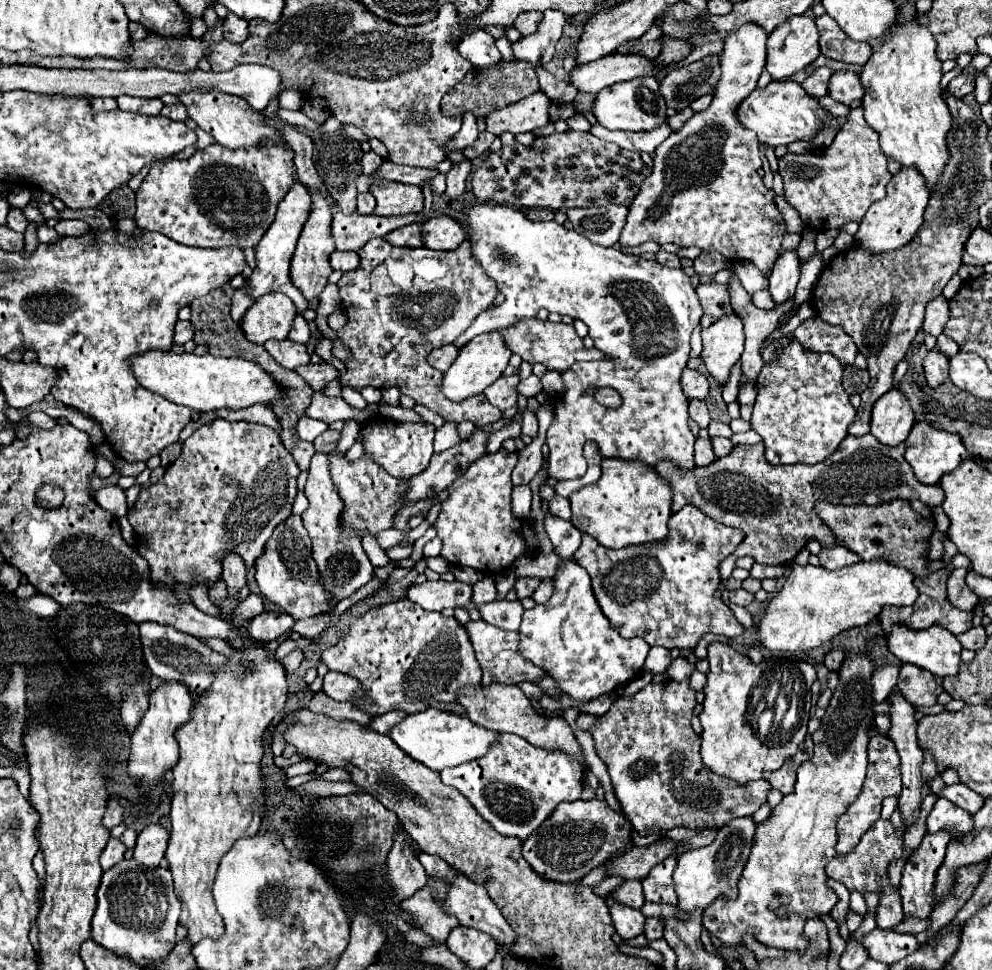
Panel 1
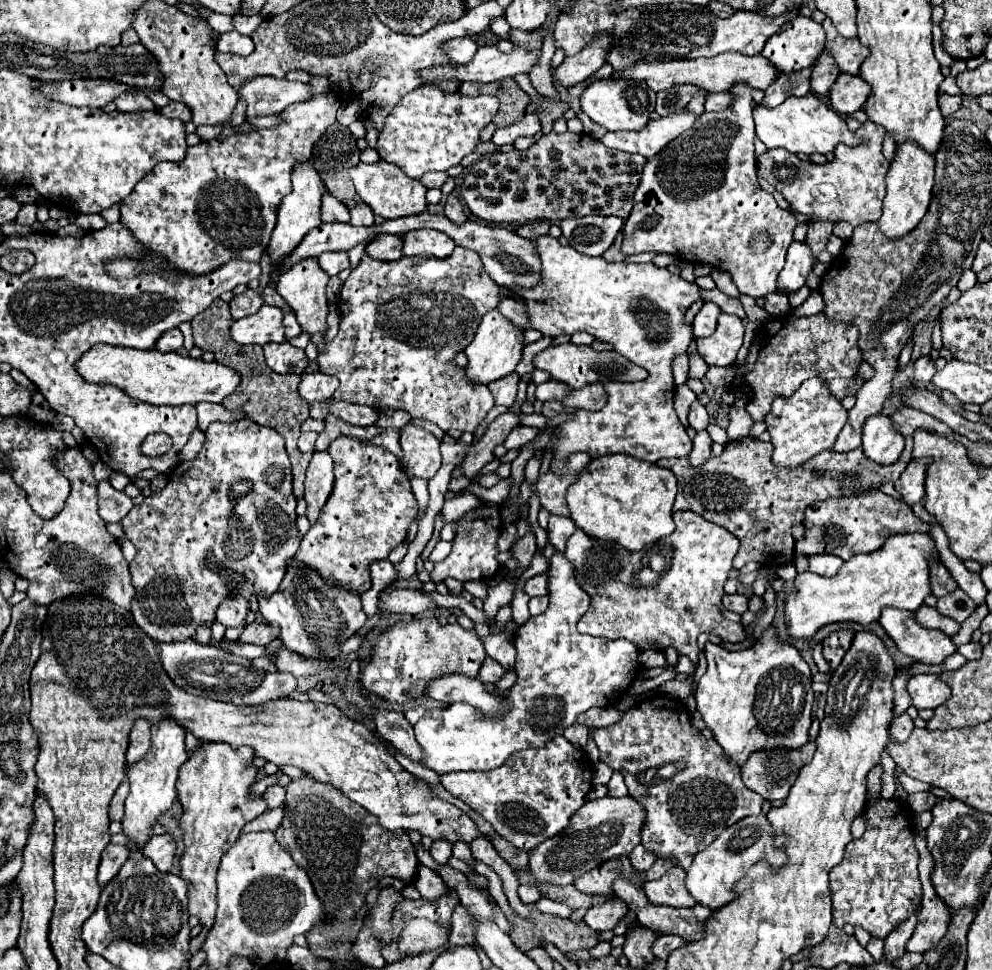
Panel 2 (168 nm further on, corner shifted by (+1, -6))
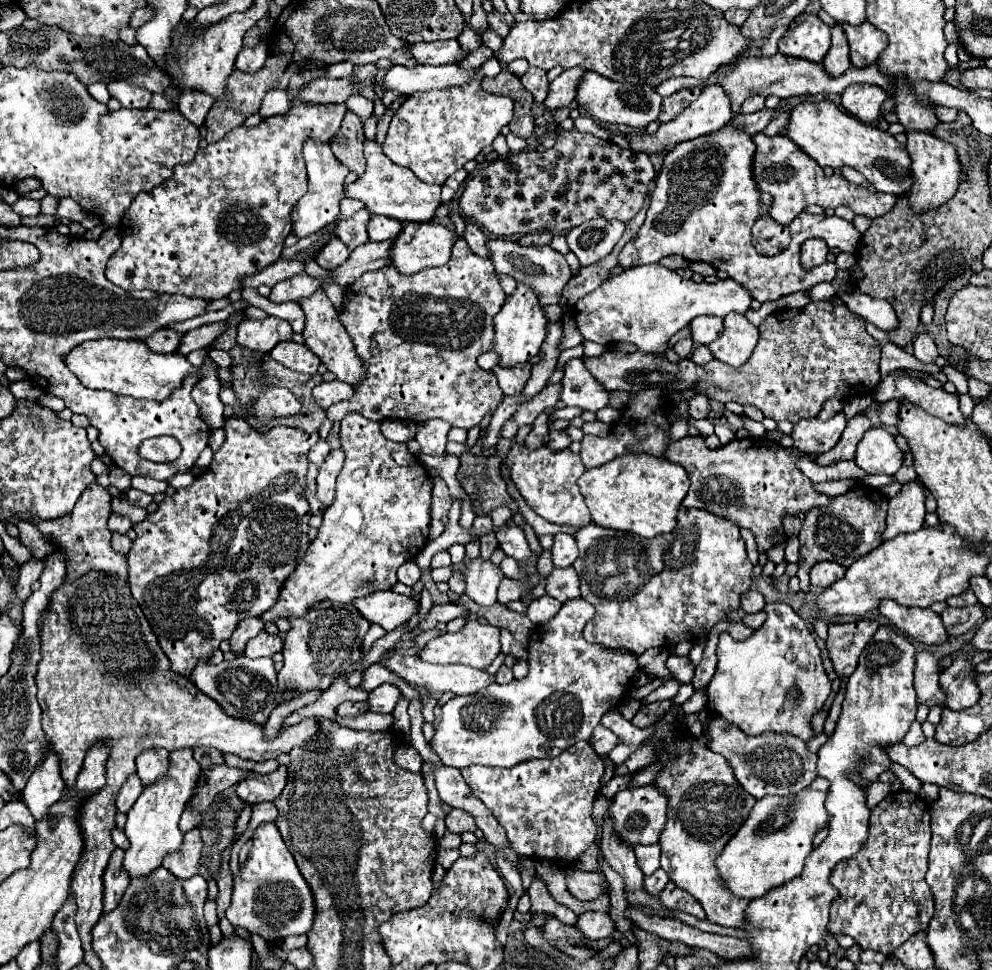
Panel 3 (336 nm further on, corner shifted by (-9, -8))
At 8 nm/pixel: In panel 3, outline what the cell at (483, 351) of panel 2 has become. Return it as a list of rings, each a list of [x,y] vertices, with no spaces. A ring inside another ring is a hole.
[[[518,284],[516,292],[506,298],[502,310],[494,316],[494,346],[492,350],[500,356],[498,364],[504,368],[512,368],[518,364],[526,364],[540,352],[540,346],[546,338],[546,318],[542,306],[536,300],[536,294],[524,284]]]

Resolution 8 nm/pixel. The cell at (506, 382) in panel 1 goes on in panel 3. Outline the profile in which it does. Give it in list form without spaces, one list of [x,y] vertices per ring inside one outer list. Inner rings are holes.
[[[522,364],[520,368],[496,368],[494,366],[494,376],[498,378],[498,384],[506,396],[520,396],[526,380],[530,378],[532,364]]]

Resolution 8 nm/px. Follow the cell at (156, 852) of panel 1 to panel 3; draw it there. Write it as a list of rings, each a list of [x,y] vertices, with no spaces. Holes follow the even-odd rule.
[[[194,828],[186,832],[184,842],[176,852],[168,852],[168,856],[164,856],[162,866],[168,868],[176,878],[192,878],[194,874],[198,874],[200,850],[202,850],[202,838],[198,828]]]

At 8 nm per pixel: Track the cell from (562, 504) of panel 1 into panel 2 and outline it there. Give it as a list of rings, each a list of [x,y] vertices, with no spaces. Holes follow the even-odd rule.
[[[550,516],[548,542],[554,546],[556,552],[566,550],[566,542],[574,532],[576,532],[576,524],[570,518],[566,518],[566,516]]]

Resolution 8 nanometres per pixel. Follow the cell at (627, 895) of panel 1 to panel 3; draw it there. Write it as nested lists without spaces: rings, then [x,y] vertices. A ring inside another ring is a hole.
[[[584,912],[584,914],[580,914],[576,928],[580,928],[584,932],[584,936],[592,938],[592,940],[608,938],[616,930],[612,918],[606,912]]]

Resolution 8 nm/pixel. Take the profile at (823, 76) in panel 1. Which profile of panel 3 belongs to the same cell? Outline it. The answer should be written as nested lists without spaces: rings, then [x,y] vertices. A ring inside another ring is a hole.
[[[840,24],[832,28],[832,46],[830,46],[822,66],[830,76],[842,76],[852,66],[850,58],[848,58],[848,42],[846,42],[846,36],[844,36]]]

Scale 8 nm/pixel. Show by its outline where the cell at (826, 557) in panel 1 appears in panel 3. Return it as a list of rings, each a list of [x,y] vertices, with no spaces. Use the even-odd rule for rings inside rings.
[[[820,562],[810,570],[810,582],[812,582],[812,586],[826,588],[828,584],[834,584],[836,580],[840,580],[844,576],[844,572],[846,572],[846,568],[836,562]]]

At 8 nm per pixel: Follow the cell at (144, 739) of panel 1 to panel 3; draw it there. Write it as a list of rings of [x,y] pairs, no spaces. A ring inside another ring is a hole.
[[[178,748],[170,752],[168,772],[160,776],[154,784],[144,786],[140,798],[128,812],[128,822],[124,828],[130,840],[130,848],[126,850],[126,856],[124,856],[124,868],[132,878],[146,876],[148,872],[156,870],[156,866],[162,864],[162,858],[168,852],[180,848],[182,832],[178,830],[178,820],[188,804],[188,798],[192,798],[192,790],[194,790],[194,784],[198,782],[196,780],[198,776],[200,776],[200,764],[194,760],[192,750]]]

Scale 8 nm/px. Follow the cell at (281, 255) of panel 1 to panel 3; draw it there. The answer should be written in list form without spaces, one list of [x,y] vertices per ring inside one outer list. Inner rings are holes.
[[[306,142],[304,144],[304,160],[306,160],[306,170],[308,170],[308,192],[302,200],[292,210],[292,234],[296,238],[306,238],[312,236],[332,222],[336,222],[340,214],[340,200],[344,196],[344,180],[348,176],[348,168],[344,168],[334,156],[328,144],[316,144],[316,142]]]

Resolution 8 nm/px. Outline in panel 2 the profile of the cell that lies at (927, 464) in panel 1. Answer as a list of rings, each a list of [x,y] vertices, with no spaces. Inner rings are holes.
[[[912,460],[908,468],[902,472],[898,482],[894,484],[896,492],[900,494],[900,500],[906,504],[916,504],[924,500],[924,478],[926,478],[926,462],[928,460]]]

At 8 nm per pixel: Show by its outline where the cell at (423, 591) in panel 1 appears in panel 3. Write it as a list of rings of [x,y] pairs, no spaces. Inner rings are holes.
[[[392,590],[374,592],[370,596],[354,600],[352,604],[368,622],[380,624],[386,632],[406,624],[418,610],[418,604],[412,598],[404,594],[396,594]]]

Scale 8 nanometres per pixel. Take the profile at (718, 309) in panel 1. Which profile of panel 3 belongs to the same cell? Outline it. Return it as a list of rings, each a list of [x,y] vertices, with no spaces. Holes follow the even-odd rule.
[[[696,316],[696,320],[692,320],[690,326],[692,326],[692,340],[700,344],[710,344],[724,332],[722,318],[716,316]]]

